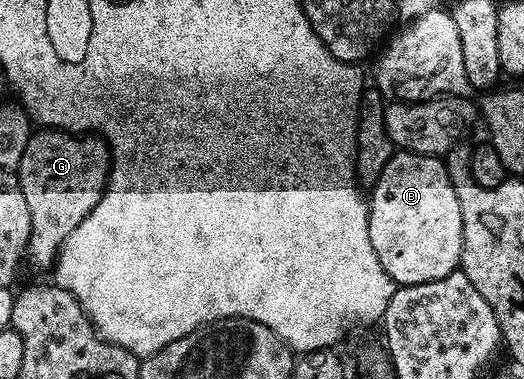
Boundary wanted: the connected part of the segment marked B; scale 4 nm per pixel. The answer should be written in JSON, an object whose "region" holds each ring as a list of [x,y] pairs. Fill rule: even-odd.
{"region":[[[397,150],[392,154],[386,169],[382,169],[376,186],[370,191],[368,228],[370,245],[374,245],[374,253],[378,253],[382,269],[386,269],[393,283],[399,286],[409,287],[426,281],[438,281],[457,270],[462,253],[462,209],[458,209],[458,197],[454,193],[454,185],[450,185],[445,160],[413,151]]]}

